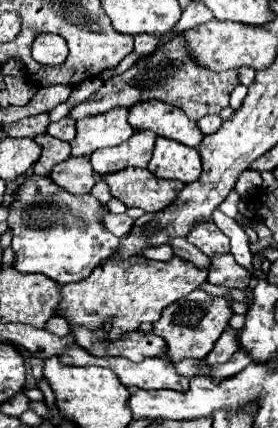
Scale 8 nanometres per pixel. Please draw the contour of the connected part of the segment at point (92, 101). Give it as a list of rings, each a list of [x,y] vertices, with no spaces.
[[[184,32],[172,36],[172,40],[168,40],[162,48],[140,58],[124,74],[112,76],[108,82],[104,82],[88,100],[74,106],[68,116],[74,120],[80,120],[86,116],[104,114],[116,106],[132,108],[134,104],[144,100],[160,100],[160,102],[178,106],[186,112],[190,120],[200,120],[202,116],[208,116],[208,114],[220,114],[228,106],[230,92],[240,84],[238,70],[230,68],[224,72],[214,72],[210,68],[204,68],[192,58],[186,44],[188,42],[184,38]]]

